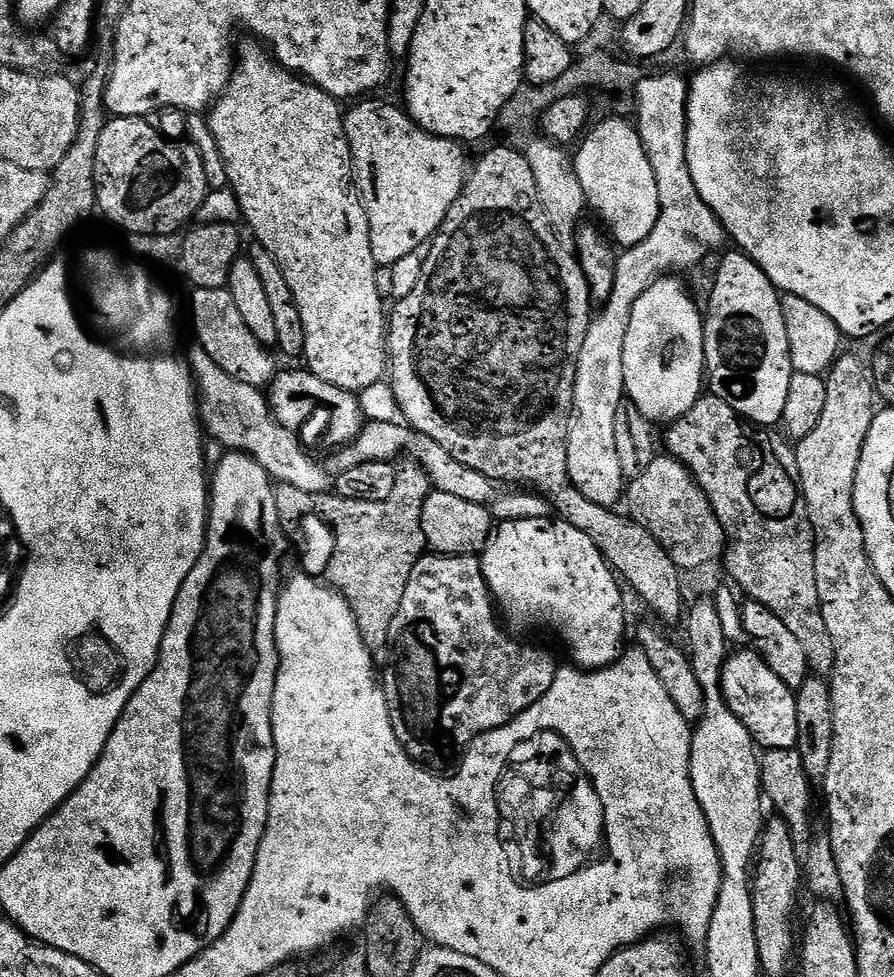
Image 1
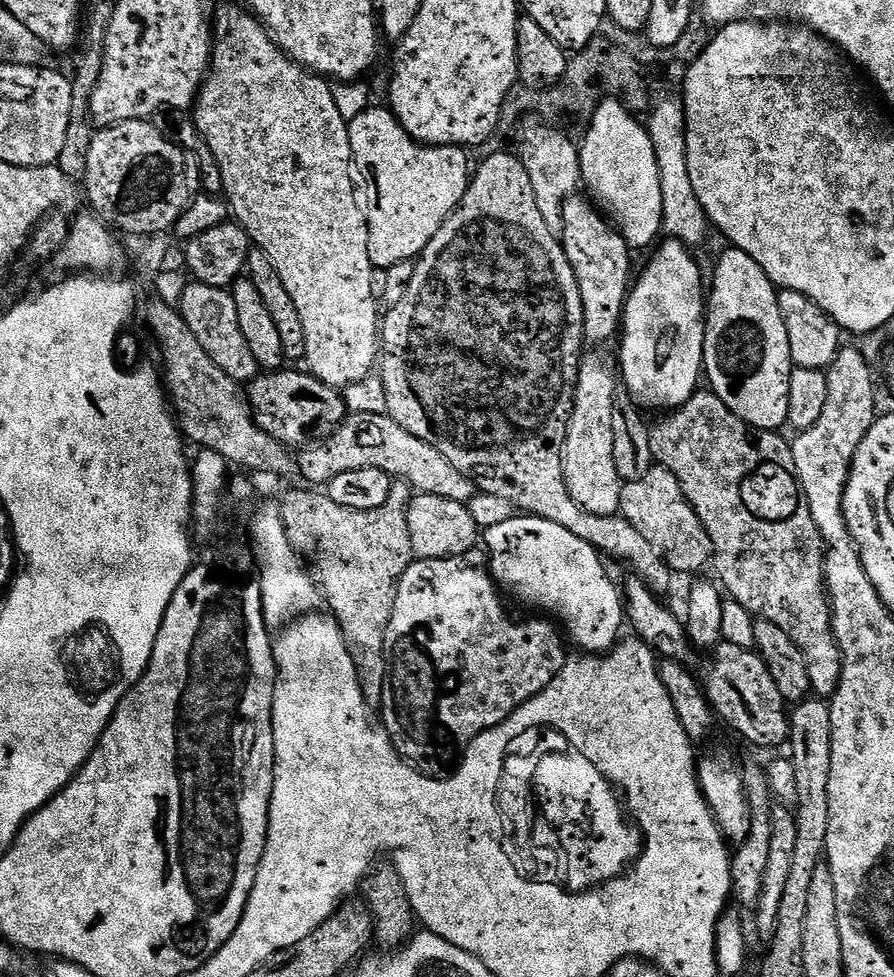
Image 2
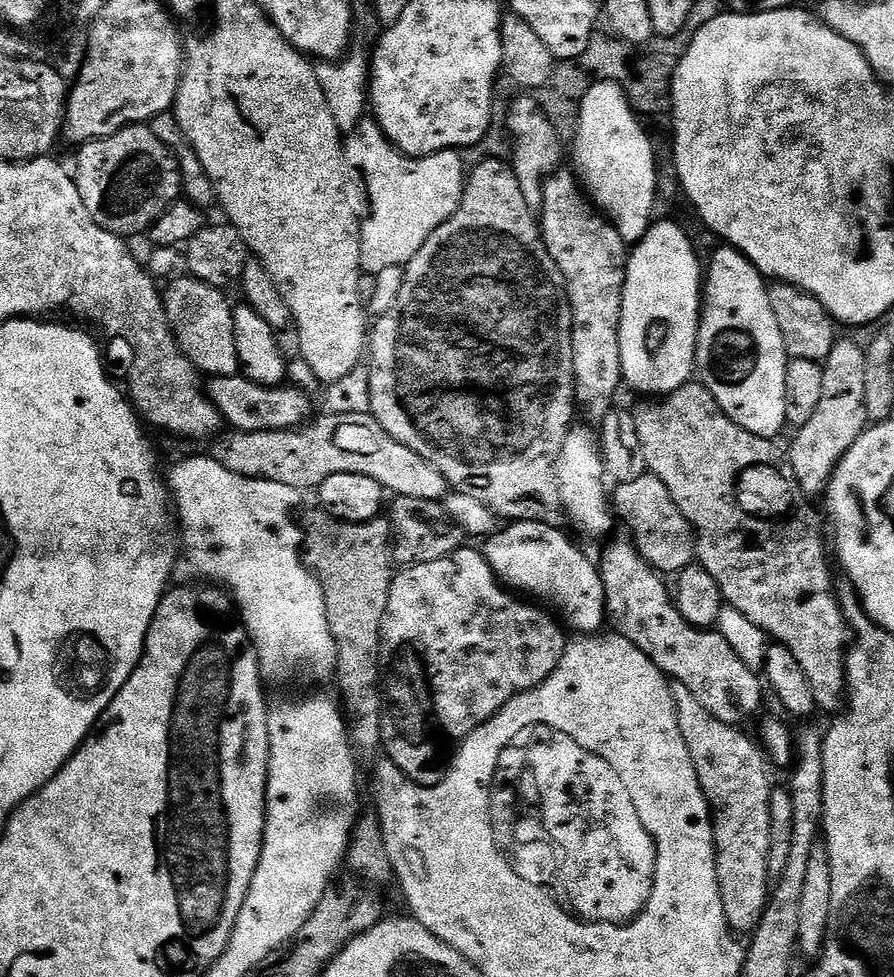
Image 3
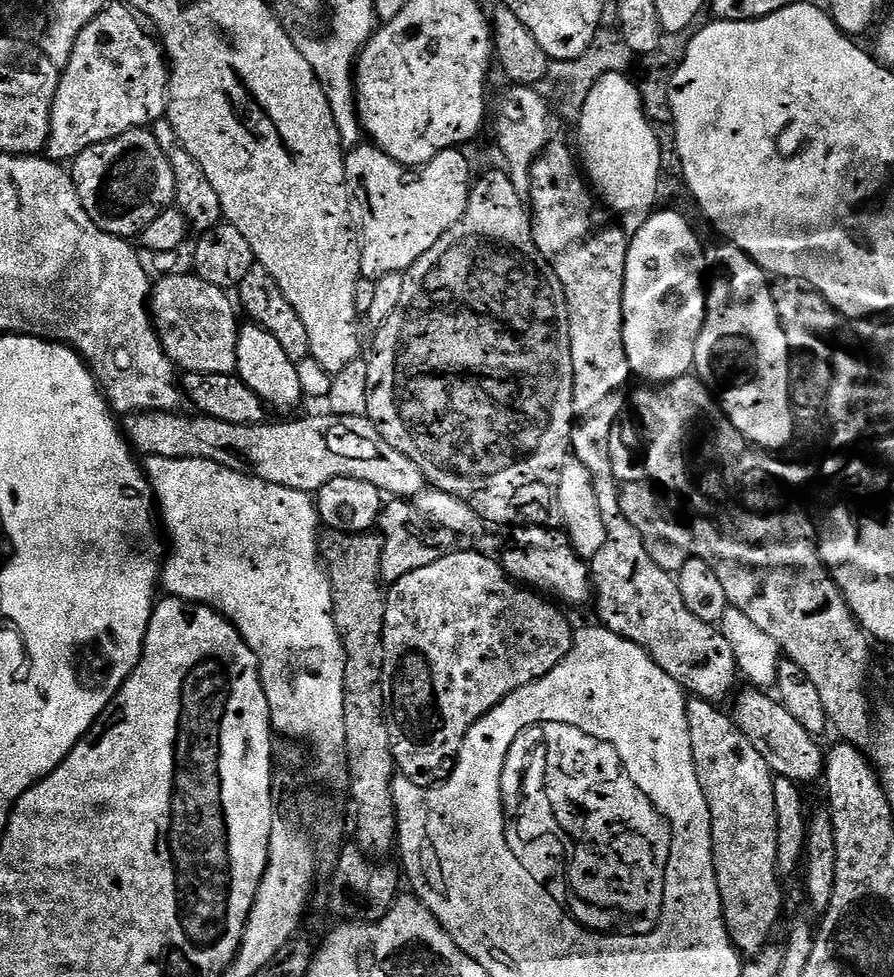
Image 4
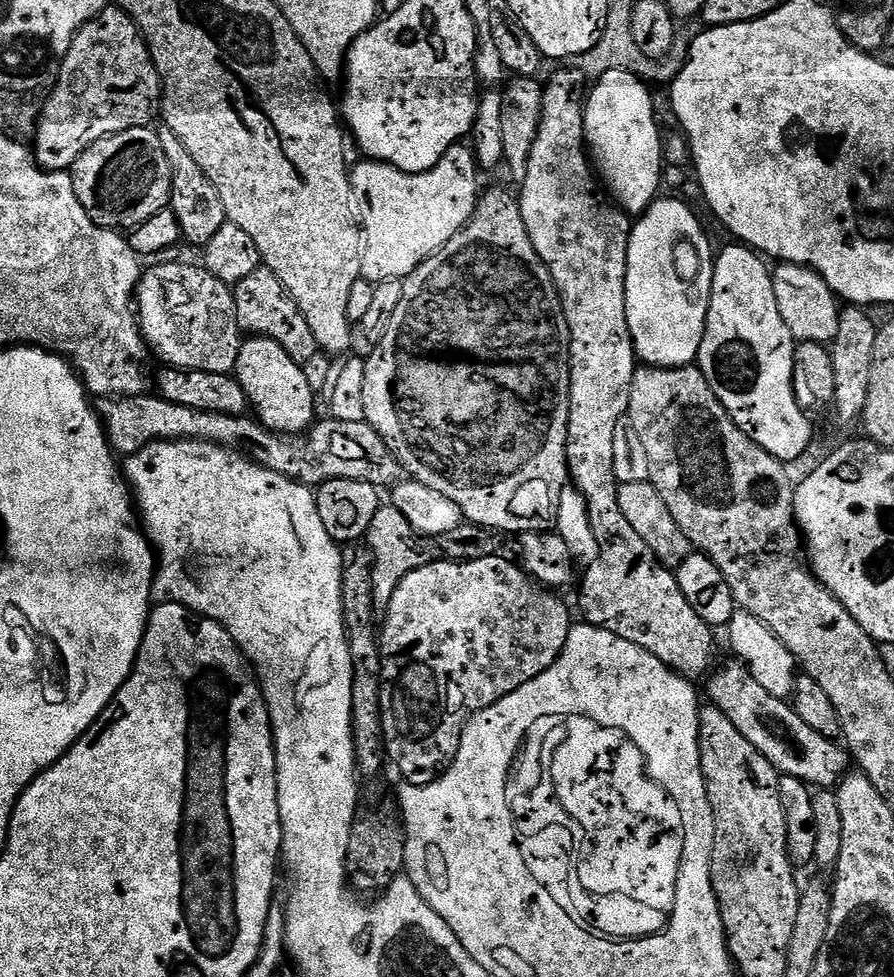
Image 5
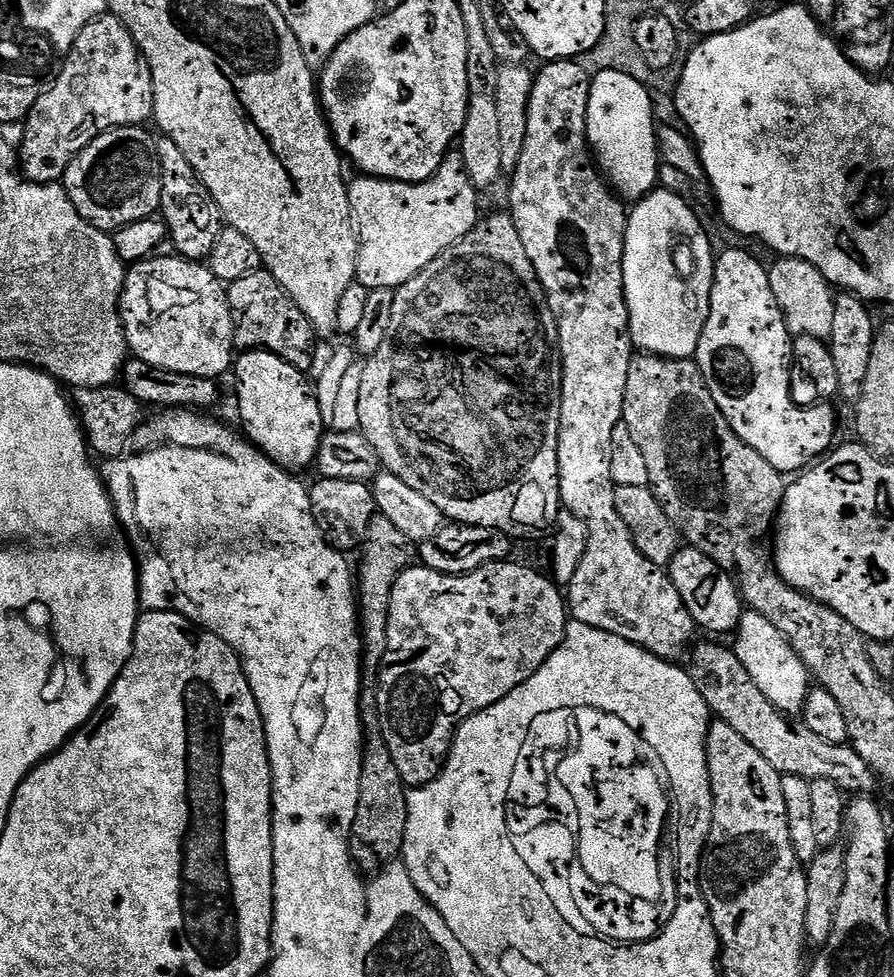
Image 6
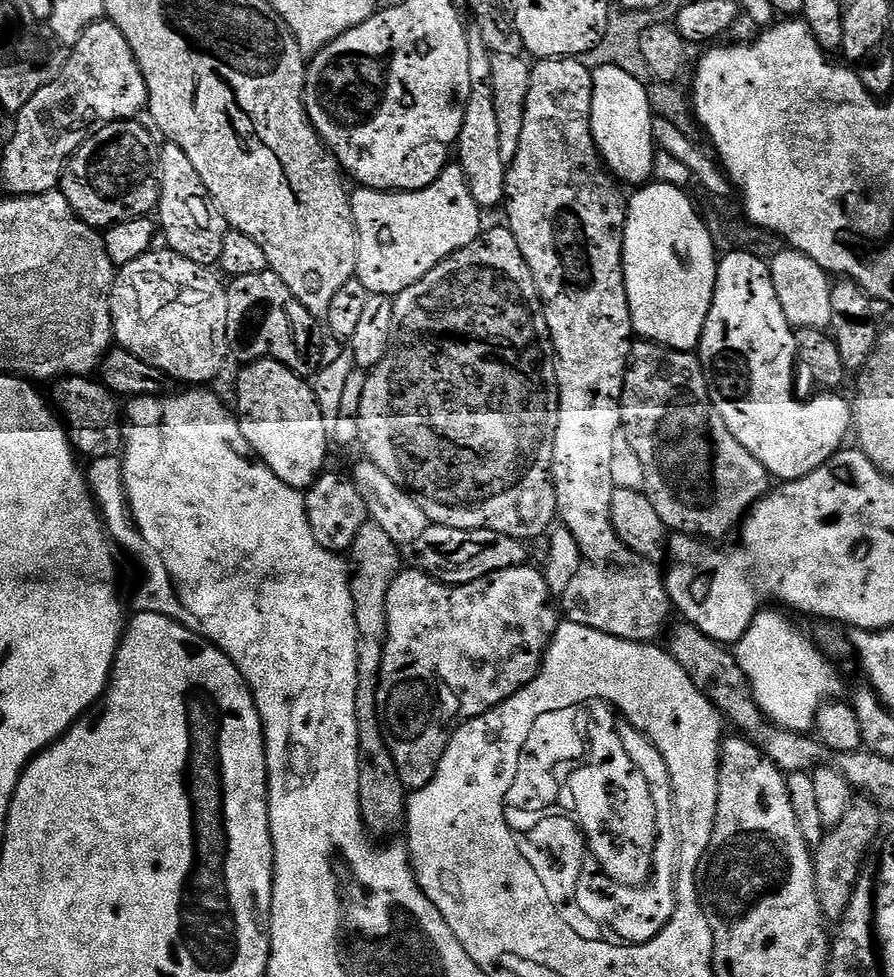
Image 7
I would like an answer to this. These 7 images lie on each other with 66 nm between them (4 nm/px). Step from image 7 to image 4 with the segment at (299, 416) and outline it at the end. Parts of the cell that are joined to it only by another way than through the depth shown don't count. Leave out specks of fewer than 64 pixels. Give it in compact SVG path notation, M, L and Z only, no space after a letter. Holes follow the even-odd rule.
M251 322L245 323L238 334L235 374L264 401L269 409L277 408L280 414L288 414L300 404L304 396L304 384L300 381L297 361L291 360L282 350L282 342L266 329Z

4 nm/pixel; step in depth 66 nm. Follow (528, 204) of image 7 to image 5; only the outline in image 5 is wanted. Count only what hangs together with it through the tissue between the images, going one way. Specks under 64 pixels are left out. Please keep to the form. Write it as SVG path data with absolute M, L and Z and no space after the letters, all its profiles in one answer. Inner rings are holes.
M569 66L561 72L556 72L549 78L548 84L543 85L544 101L542 102L542 114L540 115L540 129L534 138L534 146L530 150L530 162L526 166L526 178L519 185L518 199L522 210L522 222L526 222L526 234L530 234L530 242L534 242L534 250L538 258L548 267L548 273L552 276L554 286L560 295L560 307L564 309L564 321L568 324L568 358L572 365L570 370L570 414L568 415L568 471L571 483L577 488L584 499L588 502L588 513L590 514L590 524L594 526L596 537L600 543L600 553L596 561L590 567L583 569L582 576L584 581L580 584L580 608L584 611L583 619L587 623L598 626L602 630L610 630L610 634L618 634L618 638L626 638L626 642L634 642L634 646L642 646L658 662L662 662L666 667L674 672L679 672L685 678L692 676L707 677L713 671L712 655L716 652L716 636L713 625L707 624L703 618L696 613L694 606L686 602L686 594L678 586L673 569L664 567L656 559L650 546L638 538L634 526L626 522L626 514L622 514L622 506L618 506L618 494L616 489L618 481L614 474L614 430L618 422L625 419L628 414L628 403L630 402L630 386L638 367L638 357L635 348L632 347L632 335L626 322L626 270L628 269L628 239L632 233L633 221L615 203L610 202L607 195L602 194L601 185L594 175L593 165L590 163L589 153L586 151L584 142L584 101L586 99L586 79L578 69Z

